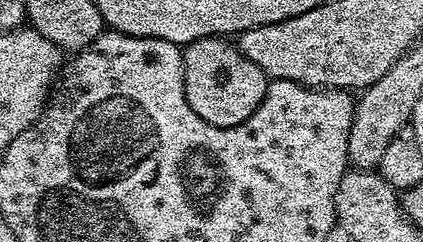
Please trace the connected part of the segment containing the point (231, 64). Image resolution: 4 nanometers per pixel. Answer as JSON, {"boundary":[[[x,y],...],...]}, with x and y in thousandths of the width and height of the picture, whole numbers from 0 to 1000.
{"boundary":[[[530,149],[482,153],[435,190],[428,227],[428,343],[442,426],[470,492],[518,525],[574,508],[612,442],[638,322],[626,314],[584,227],[574,227],[548,165]]]}

